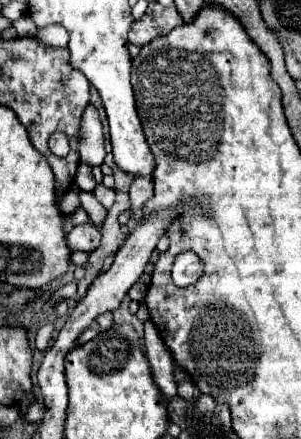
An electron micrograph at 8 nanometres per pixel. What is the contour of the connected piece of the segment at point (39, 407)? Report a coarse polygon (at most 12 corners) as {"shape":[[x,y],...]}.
{"shape":[[32,403],[22,415],[26,423],[40,423],[44,415],[42,403]]}

